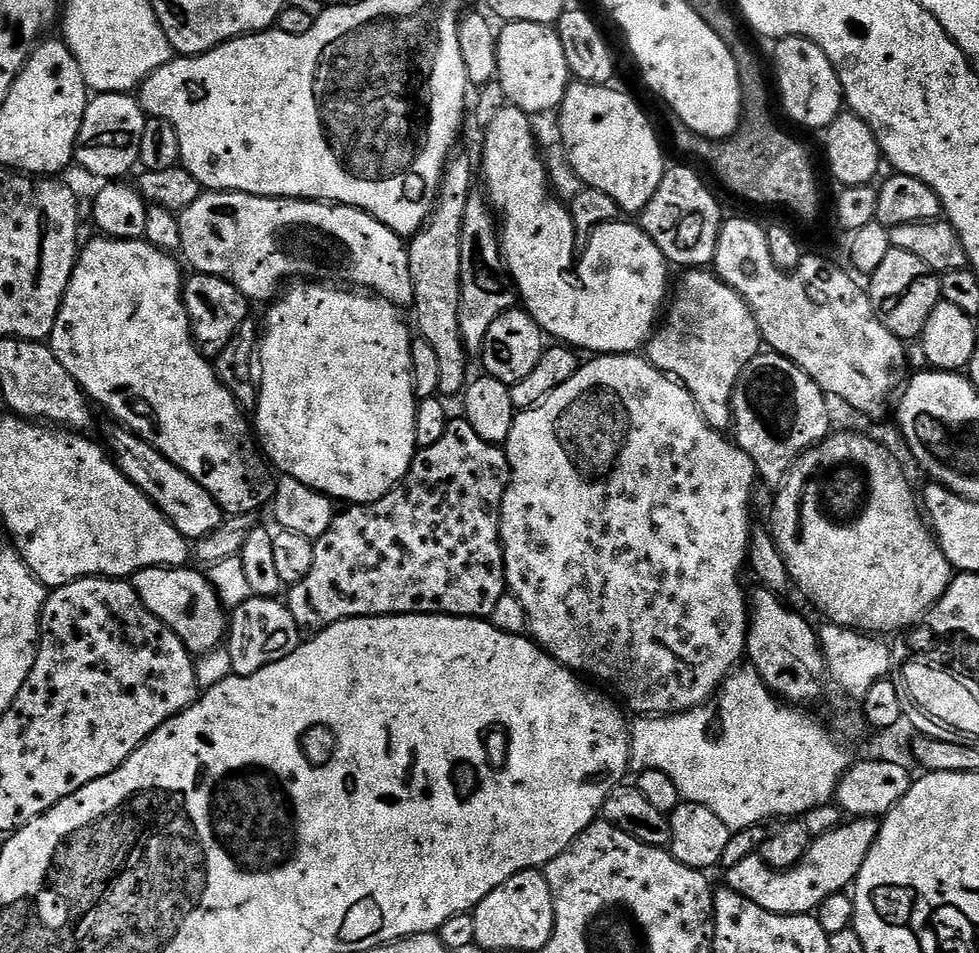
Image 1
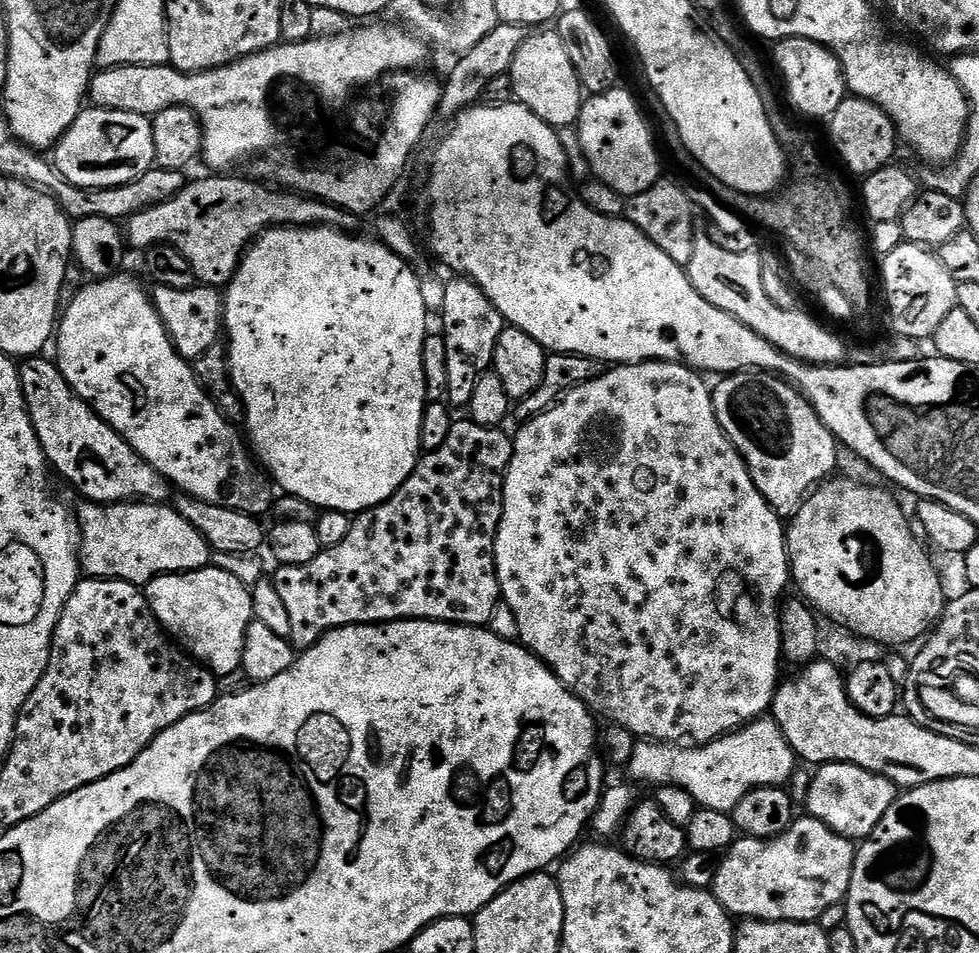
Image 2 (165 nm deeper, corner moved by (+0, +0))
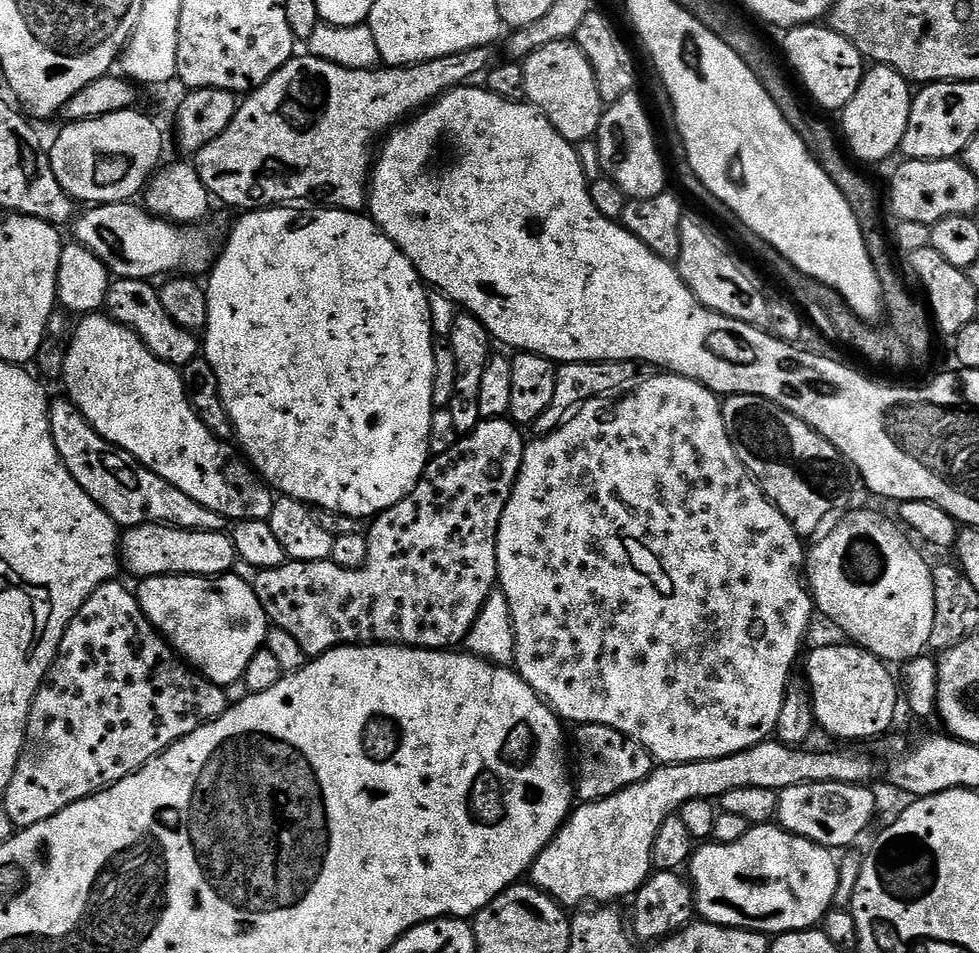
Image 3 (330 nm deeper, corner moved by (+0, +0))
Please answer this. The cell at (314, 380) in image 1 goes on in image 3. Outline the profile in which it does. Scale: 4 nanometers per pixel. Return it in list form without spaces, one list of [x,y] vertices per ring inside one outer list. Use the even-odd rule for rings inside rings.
[[[277,206],[248,210],[241,216],[244,217],[233,226],[232,233],[229,234],[228,241],[224,244],[224,249],[222,247],[219,249],[218,255],[207,273],[208,325],[202,329],[202,356],[203,359],[207,360],[208,365],[211,366],[218,378],[220,397],[226,406],[228,417],[232,420],[239,447],[248,463],[279,495],[289,496],[295,500],[300,500],[303,504],[325,508],[328,511],[338,511],[342,514],[357,517],[363,513],[365,517],[375,518],[390,506],[402,502],[402,498],[406,498],[406,494],[410,494],[414,490],[414,486],[422,478],[424,468],[430,459],[428,439],[430,438],[430,418],[434,411],[432,407],[432,395],[434,394],[434,333],[430,322],[429,289],[414,270],[410,258],[406,258],[406,254],[402,254],[402,250],[398,250],[398,246],[394,246],[394,242],[390,242],[390,238],[386,238],[384,231],[371,218],[360,212],[344,212],[341,208],[325,208],[323,206]]]

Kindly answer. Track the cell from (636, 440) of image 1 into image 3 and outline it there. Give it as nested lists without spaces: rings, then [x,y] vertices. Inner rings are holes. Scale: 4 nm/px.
[[[656,375],[660,376],[652,376],[649,380],[642,381],[640,385],[637,383],[631,390],[625,391],[615,398],[600,396],[596,400],[587,400],[576,409],[571,418],[565,420],[550,434],[529,439],[525,443],[520,473],[514,482],[512,493],[506,502],[506,510],[502,514],[498,526],[498,538],[496,539],[498,588],[499,591],[506,594],[506,598],[510,602],[510,614],[516,635],[515,671],[519,672],[520,677],[547,702],[561,721],[573,720],[573,725],[576,726],[581,724],[610,726],[640,743],[651,754],[653,761],[660,764],[685,764],[686,762],[713,760],[714,758],[726,758],[730,754],[738,754],[750,746],[761,744],[763,740],[769,739],[775,733],[778,714],[782,714],[784,693],[787,692],[789,679],[793,675],[792,663],[795,662],[796,655],[800,652],[800,643],[803,642],[804,635],[808,632],[808,623],[812,620],[812,612],[814,616],[814,601],[806,587],[805,577],[802,575],[806,568],[805,541],[797,534],[789,520],[778,511],[776,505],[768,499],[768,495],[760,489],[759,483],[754,479],[752,473],[738,458],[738,454],[730,442],[730,434],[726,434],[721,397],[711,392],[706,386],[685,376]]]

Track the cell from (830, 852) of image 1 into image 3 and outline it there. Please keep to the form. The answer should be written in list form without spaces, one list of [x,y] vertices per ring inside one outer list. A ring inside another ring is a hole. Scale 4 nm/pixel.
[[[775,823],[749,827],[746,835],[738,838],[738,842],[708,842],[697,847],[692,854],[691,868],[690,883],[695,897],[695,915],[709,924],[745,928],[747,932],[783,934],[815,929],[834,907],[835,890],[838,889],[839,866],[833,849],[823,848],[821,844],[787,832]]]

